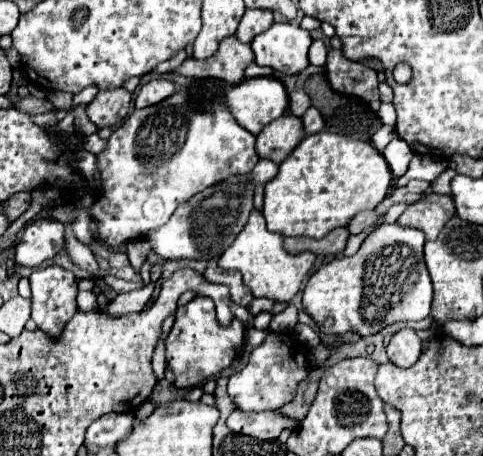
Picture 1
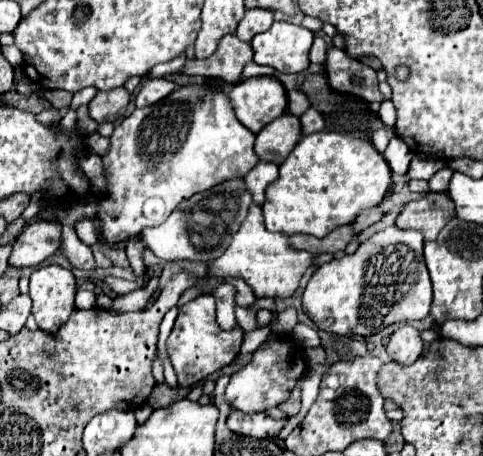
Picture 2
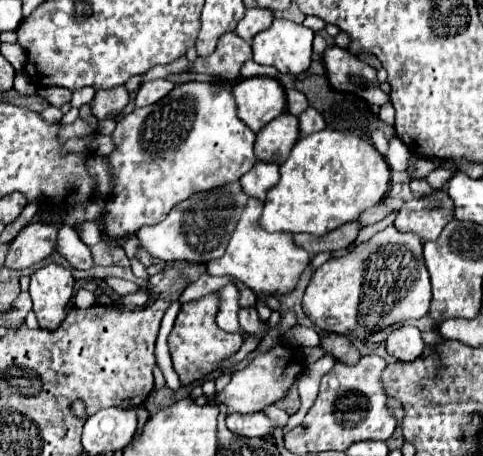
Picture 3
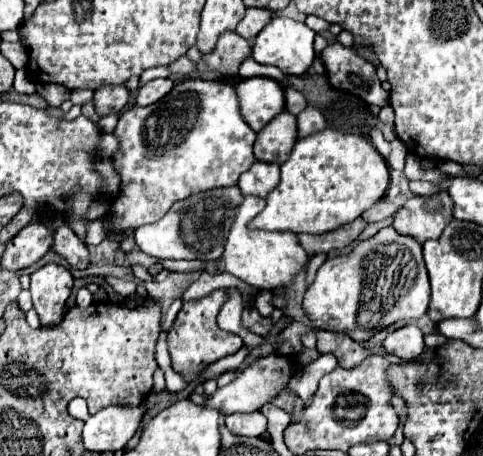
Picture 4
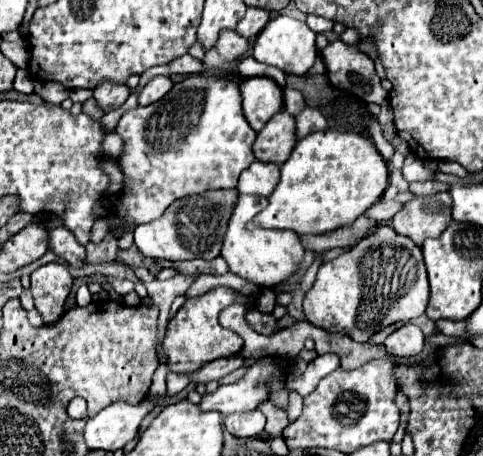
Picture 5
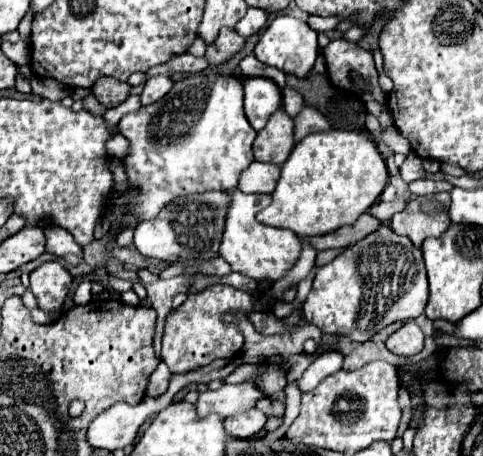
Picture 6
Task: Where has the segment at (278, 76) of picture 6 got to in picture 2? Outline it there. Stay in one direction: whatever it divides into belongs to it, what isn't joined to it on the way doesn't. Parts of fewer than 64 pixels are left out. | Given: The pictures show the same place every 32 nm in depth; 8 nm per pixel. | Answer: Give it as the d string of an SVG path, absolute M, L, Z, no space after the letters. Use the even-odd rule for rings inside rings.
M256 62L246 64L244 72L242 72L244 78L252 78L252 76L274 76L274 74L276 74L274 68L270 68L270 66L258 66Z

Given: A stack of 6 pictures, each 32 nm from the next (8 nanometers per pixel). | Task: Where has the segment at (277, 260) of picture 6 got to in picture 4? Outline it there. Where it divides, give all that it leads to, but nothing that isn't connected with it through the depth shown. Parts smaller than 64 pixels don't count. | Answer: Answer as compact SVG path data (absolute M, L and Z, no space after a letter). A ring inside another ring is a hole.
M244 196L242 204L236 210L232 228L228 232L226 244L224 244L224 270L238 276L240 280L248 282L250 286L258 290L274 290L280 286L286 286L292 282L292 278L304 268L306 264L306 250L298 244L298 238L294 232L268 232L260 228L252 228L252 218L262 212L266 206L264 198L258 196Z

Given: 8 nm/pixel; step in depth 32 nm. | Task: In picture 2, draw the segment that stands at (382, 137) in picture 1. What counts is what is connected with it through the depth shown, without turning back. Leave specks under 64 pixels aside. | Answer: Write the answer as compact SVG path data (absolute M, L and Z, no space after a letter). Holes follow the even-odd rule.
M382 128L382 130L376 130L372 134L372 144L376 146L378 152L384 152L386 146L388 146L388 142L390 142L390 138L392 138L392 132L386 130L386 128Z

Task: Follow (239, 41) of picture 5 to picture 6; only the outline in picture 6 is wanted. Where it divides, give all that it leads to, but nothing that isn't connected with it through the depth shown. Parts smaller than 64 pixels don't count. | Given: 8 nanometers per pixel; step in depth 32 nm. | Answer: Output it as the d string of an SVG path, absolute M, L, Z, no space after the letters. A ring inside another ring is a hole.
M222 28L218 38L208 44L208 50L206 50L206 58L210 64L222 64L226 62L228 58L232 58L242 46L244 46L244 38L232 30L232 28Z

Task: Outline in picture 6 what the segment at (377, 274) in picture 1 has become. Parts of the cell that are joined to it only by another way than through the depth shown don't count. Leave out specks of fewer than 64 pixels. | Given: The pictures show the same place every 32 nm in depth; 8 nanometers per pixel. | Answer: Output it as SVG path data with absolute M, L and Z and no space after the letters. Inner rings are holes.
M382 226L364 240L348 246L330 264L318 268L302 312L310 324L318 326L326 334L340 334L356 342L366 342L392 322L420 316L426 308L426 302L428 302L428 278L424 270L422 252L408 238L396 236L388 226Z

